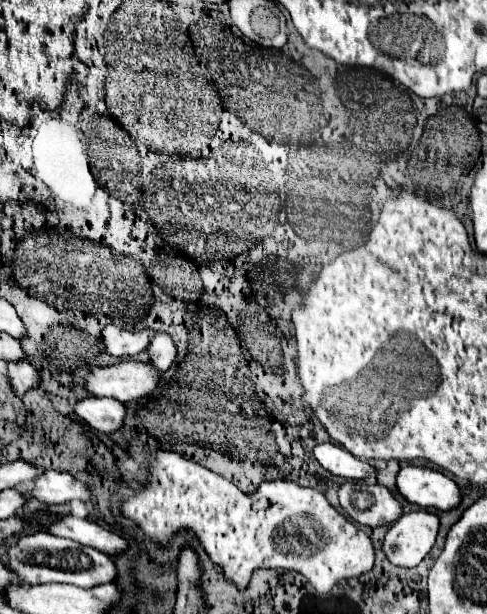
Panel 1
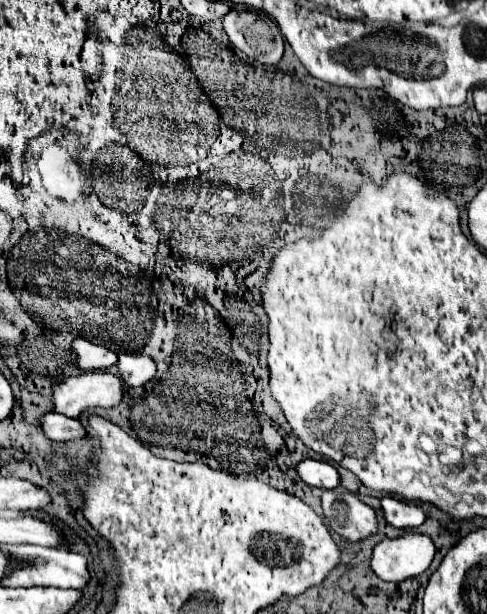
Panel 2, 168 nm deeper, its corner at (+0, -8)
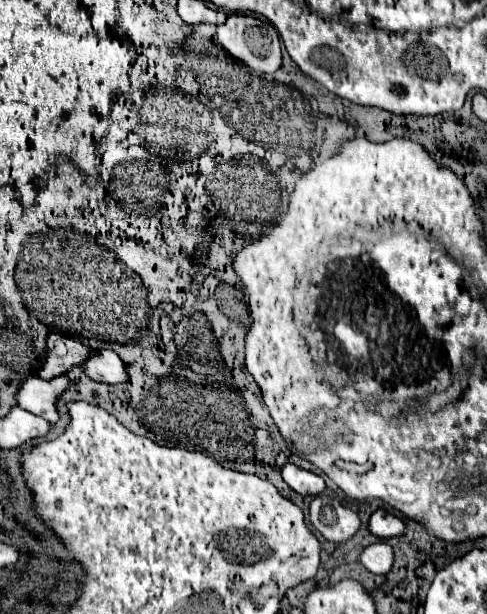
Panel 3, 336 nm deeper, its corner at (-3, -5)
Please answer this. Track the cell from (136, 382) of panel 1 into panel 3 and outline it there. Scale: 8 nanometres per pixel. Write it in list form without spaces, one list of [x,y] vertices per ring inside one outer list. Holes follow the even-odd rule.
[[[32,375],[32,377],[24,379],[24,385],[20,387],[18,405],[22,409],[28,409],[28,411],[48,419],[50,423],[56,423],[60,419],[56,401],[70,387],[70,383],[72,383],[72,379],[68,375],[60,375],[50,381],[42,379],[38,375]]]

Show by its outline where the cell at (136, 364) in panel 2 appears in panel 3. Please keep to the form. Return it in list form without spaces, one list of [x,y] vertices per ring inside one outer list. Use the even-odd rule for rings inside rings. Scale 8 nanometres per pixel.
[[[104,349],[98,355],[92,357],[92,361],[88,361],[84,365],[86,375],[94,381],[102,381],[102,383],[124,383],[128,381],[128,371],[124,361],[118,357],[118,353]]]

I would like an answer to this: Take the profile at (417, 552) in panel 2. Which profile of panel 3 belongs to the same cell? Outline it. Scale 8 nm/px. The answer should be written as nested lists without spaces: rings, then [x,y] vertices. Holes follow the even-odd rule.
[[[386,541],[368,545],[360,555],[360,563],[374,575],[386,575],[394,565],[394,549]]]

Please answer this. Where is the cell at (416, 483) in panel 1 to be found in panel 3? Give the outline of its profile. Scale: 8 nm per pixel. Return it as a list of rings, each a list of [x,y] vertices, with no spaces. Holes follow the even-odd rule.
[[[376,509],[370,517],[370,533],[374,533],[380,539],[390,539],[394,535],[400,535],[406,531],[406,521],[402,517],[396,517],[388,513],[386,509]]]

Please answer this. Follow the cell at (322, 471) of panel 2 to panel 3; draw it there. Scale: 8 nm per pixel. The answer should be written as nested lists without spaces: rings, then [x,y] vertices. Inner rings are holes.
[[[286,463],[282,467],[282,477],[284,481],[290,485],[290,489],[294,489],[300,495],[320,495],[326,489],[324,479],[318,473],[312,473],[308,469],[302,469],[298,465]]]

